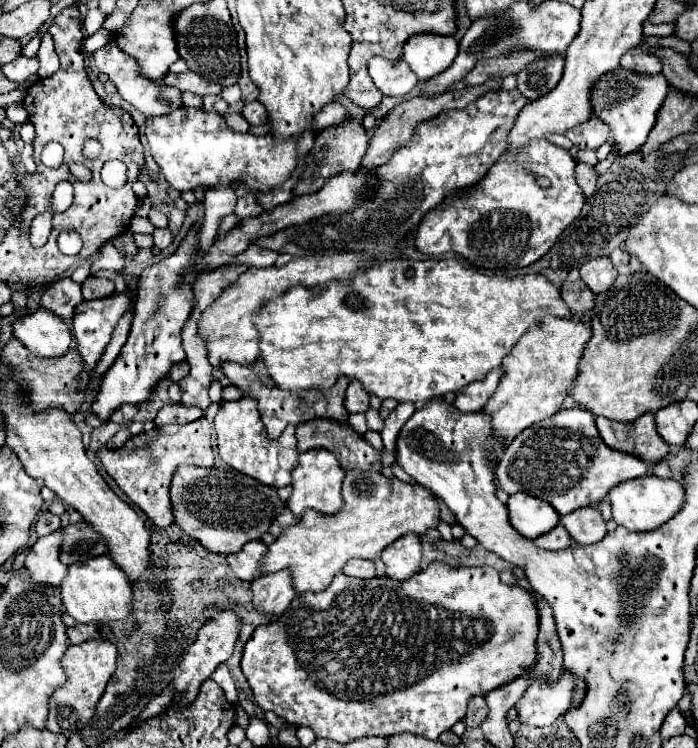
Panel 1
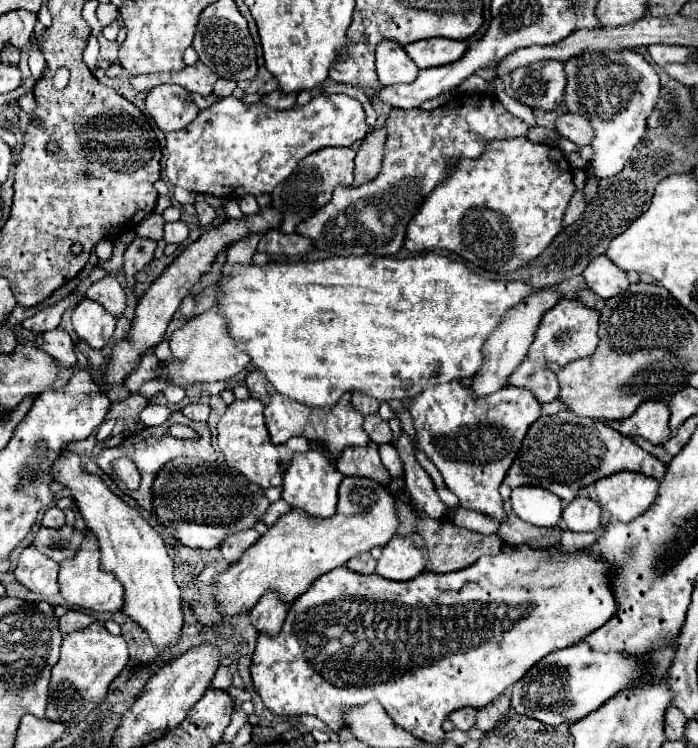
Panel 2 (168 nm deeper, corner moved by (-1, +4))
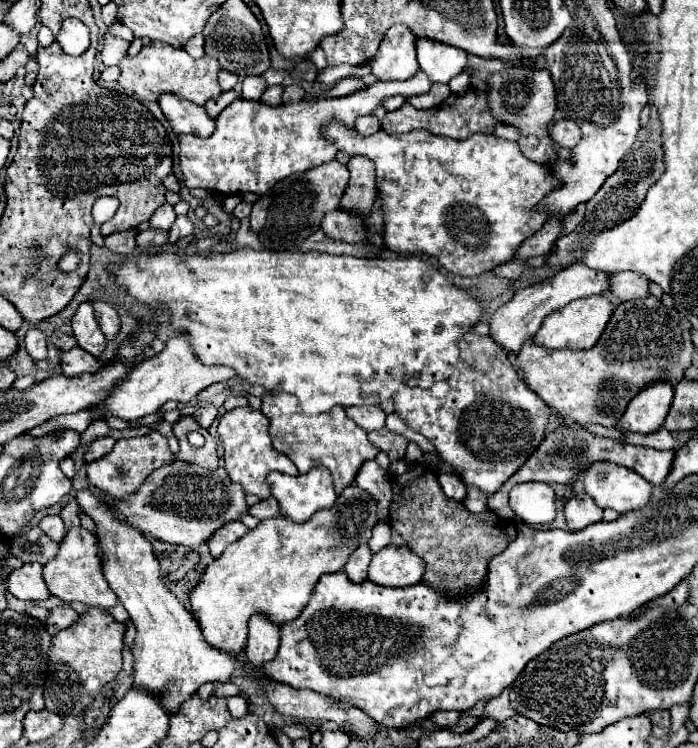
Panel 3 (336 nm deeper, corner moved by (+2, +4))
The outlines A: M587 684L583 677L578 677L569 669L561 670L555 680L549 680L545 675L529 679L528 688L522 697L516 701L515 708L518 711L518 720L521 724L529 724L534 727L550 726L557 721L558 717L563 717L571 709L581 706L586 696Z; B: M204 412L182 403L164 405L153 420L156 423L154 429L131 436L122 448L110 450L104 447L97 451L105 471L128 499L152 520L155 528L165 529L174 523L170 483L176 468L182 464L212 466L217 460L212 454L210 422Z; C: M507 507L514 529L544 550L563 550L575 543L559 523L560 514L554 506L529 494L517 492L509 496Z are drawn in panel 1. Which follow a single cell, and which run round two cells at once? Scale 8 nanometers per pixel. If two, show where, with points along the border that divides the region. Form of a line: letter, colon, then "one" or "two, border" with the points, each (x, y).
A: one
B: two, border (203, 417), (187, 423), (167, 423), (156, 427)
C: two, border (559, 523), (546, 531), (533, 540)

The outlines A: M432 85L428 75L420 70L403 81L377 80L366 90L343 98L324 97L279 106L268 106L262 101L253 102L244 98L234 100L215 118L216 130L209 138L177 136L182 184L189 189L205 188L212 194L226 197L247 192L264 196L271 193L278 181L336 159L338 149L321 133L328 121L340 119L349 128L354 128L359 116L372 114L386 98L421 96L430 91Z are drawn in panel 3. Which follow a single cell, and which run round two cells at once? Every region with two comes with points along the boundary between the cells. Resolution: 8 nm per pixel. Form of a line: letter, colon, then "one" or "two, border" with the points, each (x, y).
A: one

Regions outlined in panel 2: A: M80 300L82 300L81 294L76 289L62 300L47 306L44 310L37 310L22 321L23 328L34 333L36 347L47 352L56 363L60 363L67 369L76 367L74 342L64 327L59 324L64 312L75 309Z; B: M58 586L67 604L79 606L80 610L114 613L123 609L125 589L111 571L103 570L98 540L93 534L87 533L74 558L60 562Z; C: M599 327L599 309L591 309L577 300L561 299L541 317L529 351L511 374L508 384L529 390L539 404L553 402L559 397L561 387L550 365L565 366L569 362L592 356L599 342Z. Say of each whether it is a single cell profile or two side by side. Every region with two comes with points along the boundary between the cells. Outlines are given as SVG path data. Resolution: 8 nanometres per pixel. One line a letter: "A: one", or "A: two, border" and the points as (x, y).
A: two, border (60, 325), (47, 329), (34, 334)
B: one
C: one

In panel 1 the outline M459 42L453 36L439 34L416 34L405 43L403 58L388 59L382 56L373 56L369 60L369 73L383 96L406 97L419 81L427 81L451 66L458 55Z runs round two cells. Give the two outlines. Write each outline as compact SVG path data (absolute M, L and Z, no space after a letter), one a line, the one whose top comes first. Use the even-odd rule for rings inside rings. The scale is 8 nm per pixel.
M416 34L405 43L403 60L419 81L427 81L451 66L458 49L459 42L453 36Z
M373 56L369 60L369 73L378 91L388 97L405 98L419 82L418 77L403 58L394 60Z

